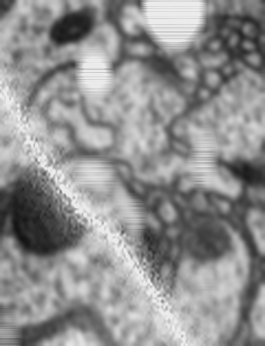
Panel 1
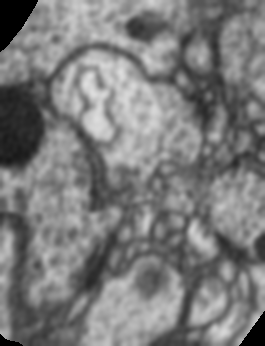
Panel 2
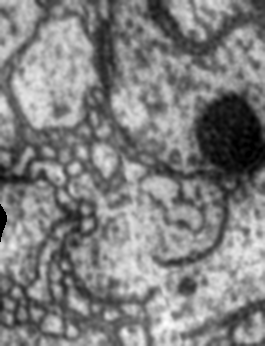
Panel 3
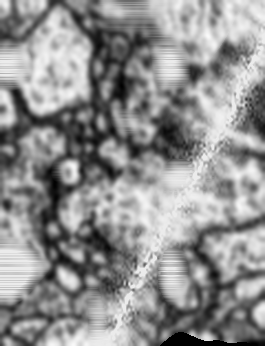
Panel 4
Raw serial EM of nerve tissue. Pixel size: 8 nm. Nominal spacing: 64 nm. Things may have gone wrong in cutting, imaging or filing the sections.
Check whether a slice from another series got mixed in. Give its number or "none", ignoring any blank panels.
none

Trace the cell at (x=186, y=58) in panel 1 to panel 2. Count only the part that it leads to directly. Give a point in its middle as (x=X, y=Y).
(x=217, y=118)

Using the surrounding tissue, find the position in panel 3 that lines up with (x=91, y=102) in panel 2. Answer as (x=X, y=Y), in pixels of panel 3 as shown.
(x=177, y=202)

